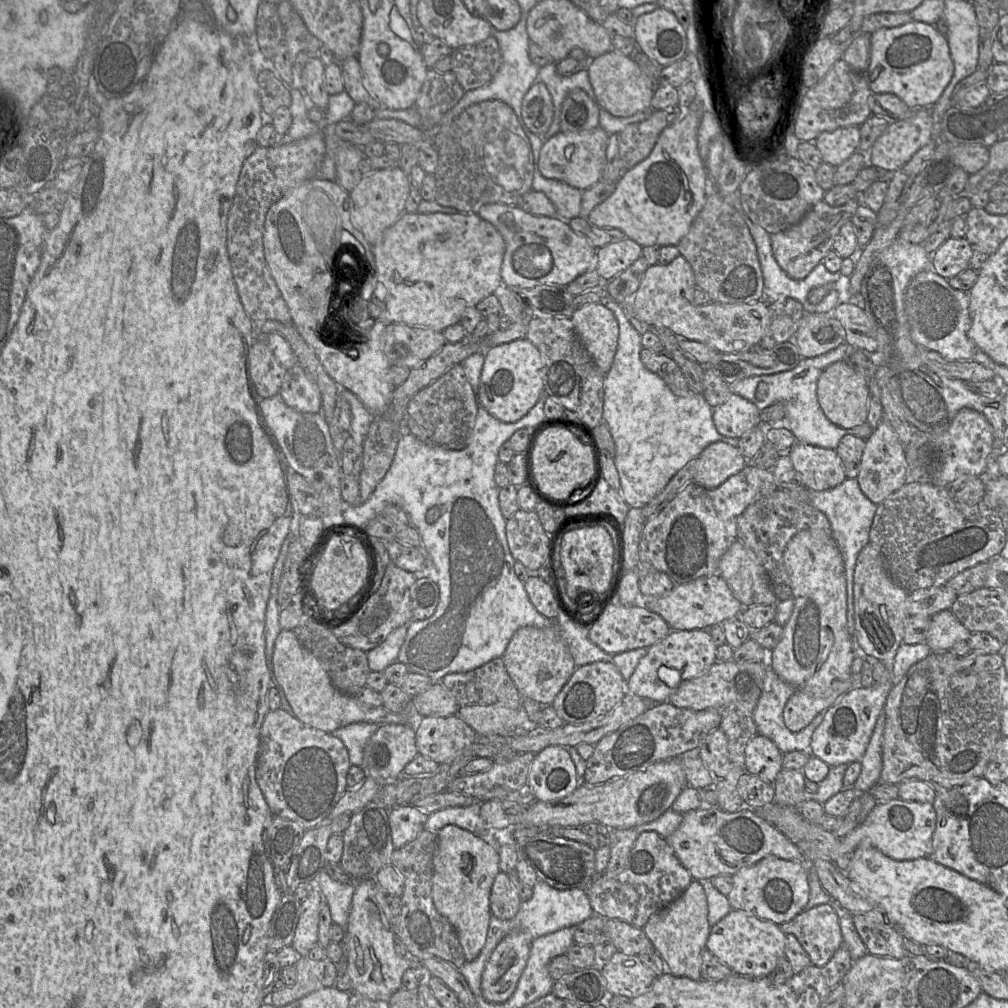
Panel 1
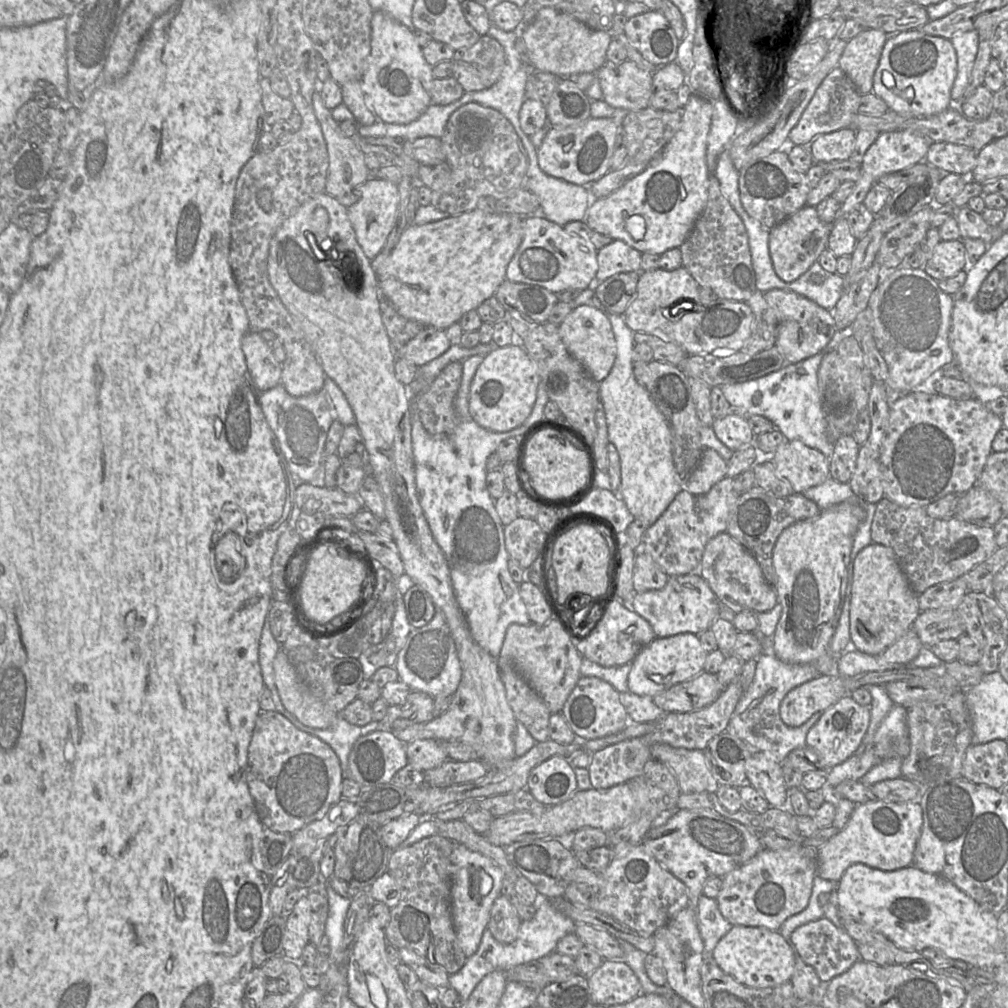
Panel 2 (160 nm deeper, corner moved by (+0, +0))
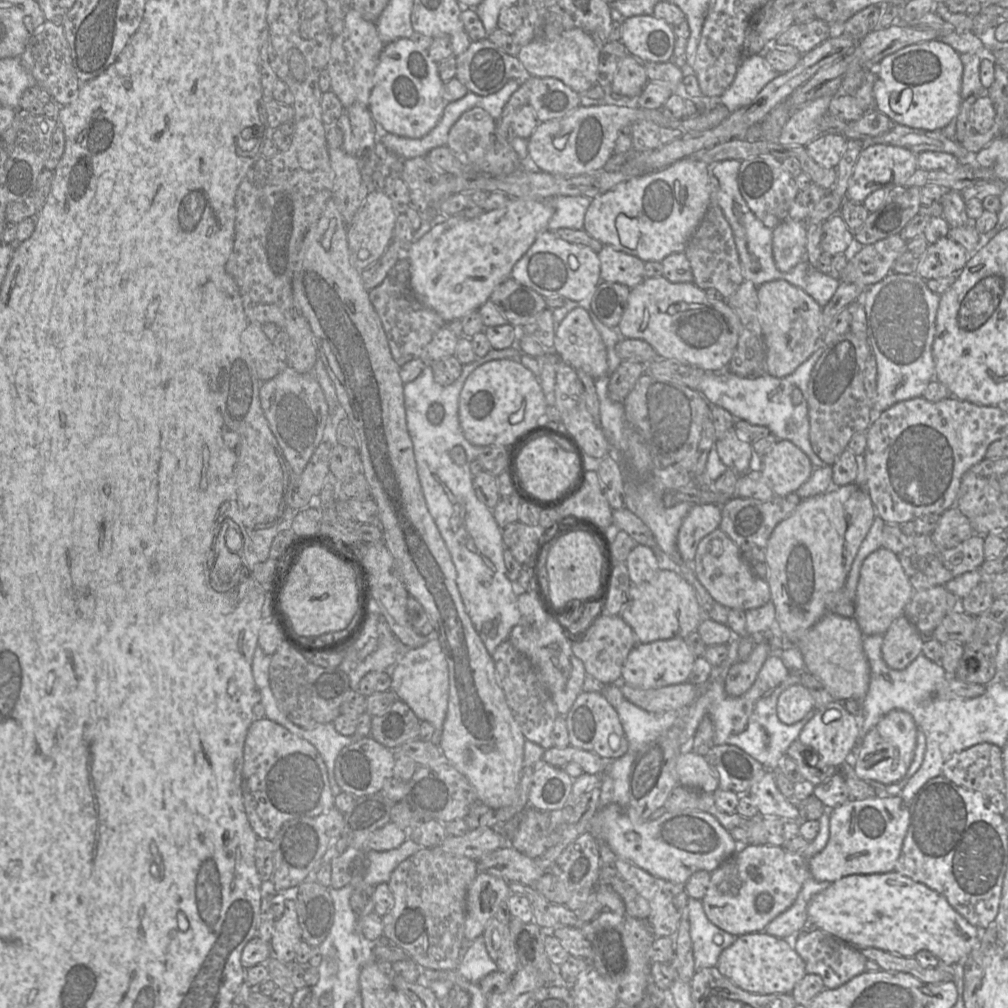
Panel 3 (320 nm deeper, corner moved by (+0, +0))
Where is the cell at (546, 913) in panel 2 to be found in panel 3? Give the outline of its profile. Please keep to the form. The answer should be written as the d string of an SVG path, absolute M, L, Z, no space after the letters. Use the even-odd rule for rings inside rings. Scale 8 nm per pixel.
M483 935L478 936L461 959L457 972L471 983L478 983L486 975L498 971L490 958Z

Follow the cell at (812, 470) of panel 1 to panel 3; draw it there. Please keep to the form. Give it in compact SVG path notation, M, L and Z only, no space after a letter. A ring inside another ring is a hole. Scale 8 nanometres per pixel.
M777 440L759 456L764 482L778 496L795 492L814 470L808 456L789 440Z

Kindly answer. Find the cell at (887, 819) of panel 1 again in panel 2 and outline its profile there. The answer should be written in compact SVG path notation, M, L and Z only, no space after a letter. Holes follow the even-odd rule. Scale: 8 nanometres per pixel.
M874 800L872 802L867 802L864 804L858 804L856 805L850 819L848 820L846 826L840 830L836 835L831 837L825 844L823 844L821 847L817 849L817 857L818 857L818 869L817 874L826 880L839 882L841 879L843 873L846 871L846 869L855 863L862 863L869 867L879 869L882 871L894 871L898 870L904 867L908 867L912 865L913 858L914 858L914 852L918 843L918 840L921 835L923 826L923 811L920 803L918 801L910 801L910 802L903 802L903 803L895 803L895 802L886 802L882 800Z

